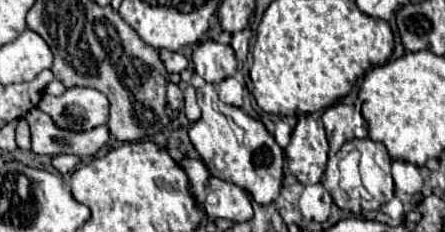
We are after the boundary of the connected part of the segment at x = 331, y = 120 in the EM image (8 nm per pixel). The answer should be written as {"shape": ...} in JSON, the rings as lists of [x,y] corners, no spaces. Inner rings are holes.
{"shape":[[[360,102],[354,105],[334,104],[322,114],[322,122],[328,134],[330,154],[336,154],[340,146],[352,138],[368,137],[368,124],[362,116]]]}

